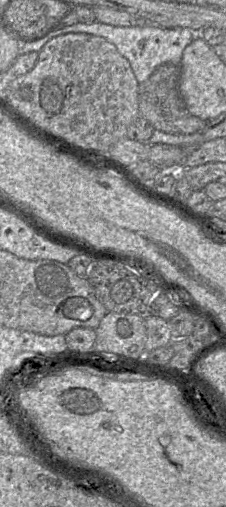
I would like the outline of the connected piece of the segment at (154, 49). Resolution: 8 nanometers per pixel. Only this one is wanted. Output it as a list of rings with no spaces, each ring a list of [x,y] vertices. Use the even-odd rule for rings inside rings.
[[[95,21],[92,24],[76,23],[66,26],[60,30],[50,32],[44,38],[34,42],[22,43],[19,49],[19,55],[29,52],[38,52],[51,39],[69,33],[85,33],[89,35],[105,38],[112,43],[118,52],[128,60],[132,71],[139,83],[146,81],[157,67],[165,63],[180,65],[184,49],[192,43],[196,35],[200,32],[195,32],[191,28],[176,27],[163,28],[158,25],[140,24],[138,26],[112,26],[105,23]]]

